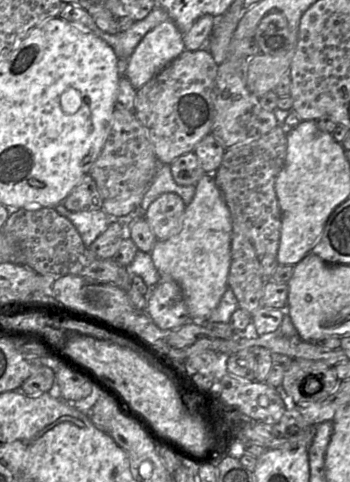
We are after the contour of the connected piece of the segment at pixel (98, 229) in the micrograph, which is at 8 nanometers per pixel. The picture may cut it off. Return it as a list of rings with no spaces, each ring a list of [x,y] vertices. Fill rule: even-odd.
[[[64,205],[54,207],[62,216],[66,217],[77,229],[86,247],[102,234],[111,223],[111,217],[101,208],[95,211],[69,211]]]

